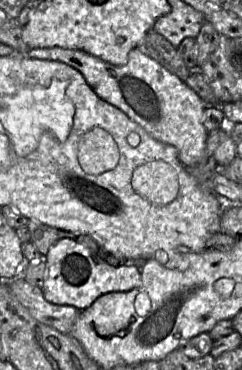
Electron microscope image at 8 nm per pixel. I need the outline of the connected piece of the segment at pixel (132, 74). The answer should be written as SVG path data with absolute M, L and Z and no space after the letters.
M62 47L34 48L22 54L28 58L59 61L74 68L82 74L87 84L102 100L125 113L155 140L173 146L185 168L195 167L201 163L209 133L202 123L206 104L184 81L170 73L155 60L144 55L137 48L130 51L128 62L124 65L113 65L87 52Z

